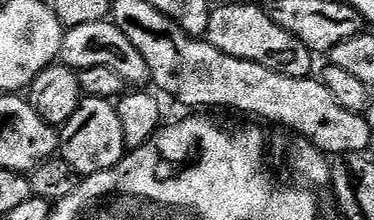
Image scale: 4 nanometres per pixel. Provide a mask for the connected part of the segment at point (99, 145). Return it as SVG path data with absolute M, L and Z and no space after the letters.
M81 98L74 117L59 128L59 133L59 158L64 159L66 165L71 165L82 177L114 169L114 165L121 163L129 150L126 133L122 131L122 117L116 112L116 103L110 99Z

